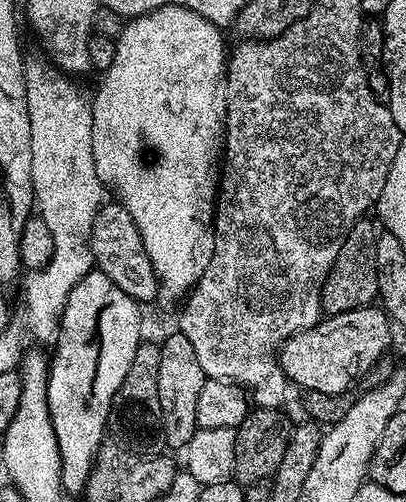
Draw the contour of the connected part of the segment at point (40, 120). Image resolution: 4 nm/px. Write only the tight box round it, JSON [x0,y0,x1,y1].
[21,62,104,344]

